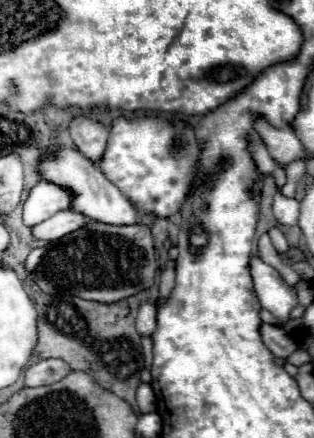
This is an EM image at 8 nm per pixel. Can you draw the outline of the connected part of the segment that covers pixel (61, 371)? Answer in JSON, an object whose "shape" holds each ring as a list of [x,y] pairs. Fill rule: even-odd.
{"shape":[[[40,360],[26,368],[24,372],[24,386],[46,386],[60,382],[68,376],[72,368],[64,360]]]}

